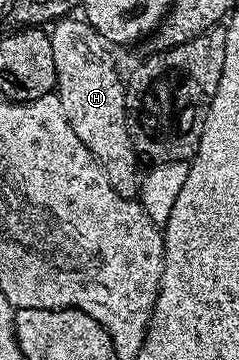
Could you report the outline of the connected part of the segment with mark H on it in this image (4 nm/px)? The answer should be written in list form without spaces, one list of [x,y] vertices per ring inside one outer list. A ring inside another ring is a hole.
[[[64,18],[50,25],[49,35],[53,46],[55,67],[55,92],[61,102],[61,110],[73,126],[73,134],[93,154],[97,166],[109,178],[109,186],[127,200],[140,195],[140,157],[131,140],[127,125],[127,94],[124,81],[111,61],[108,45],[86,19]]]

